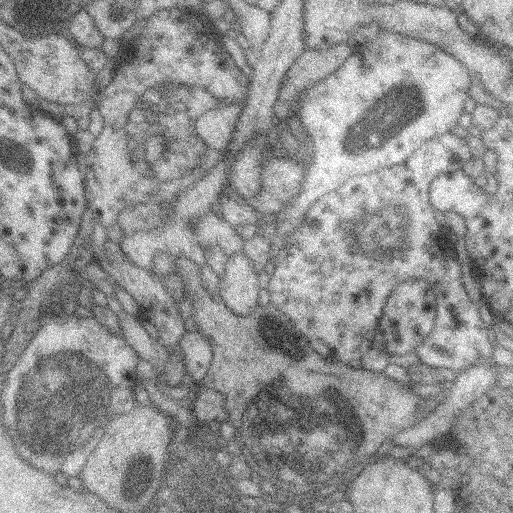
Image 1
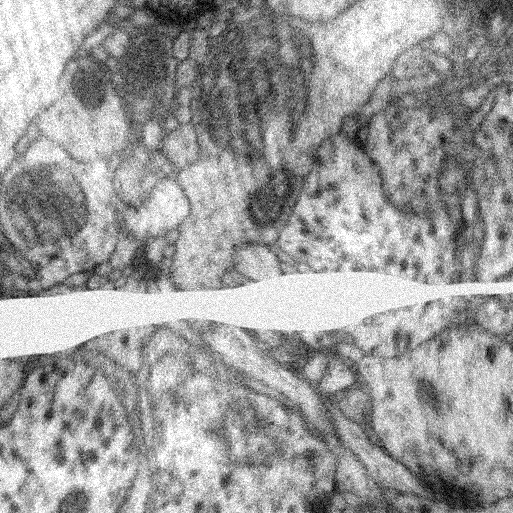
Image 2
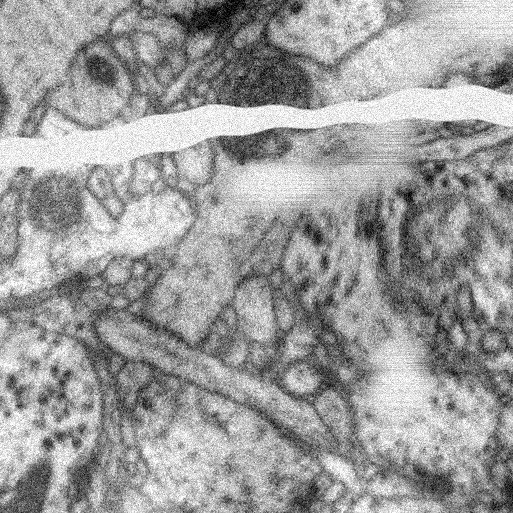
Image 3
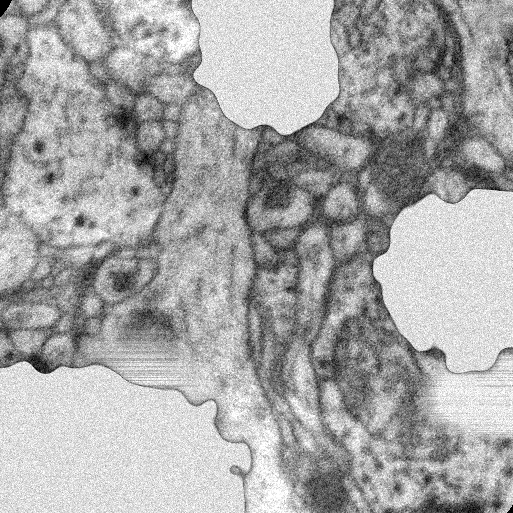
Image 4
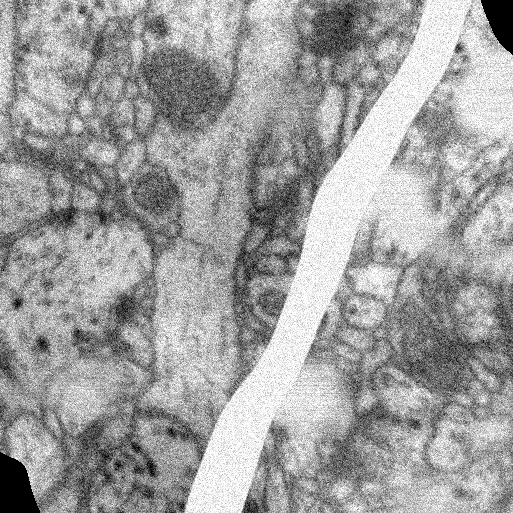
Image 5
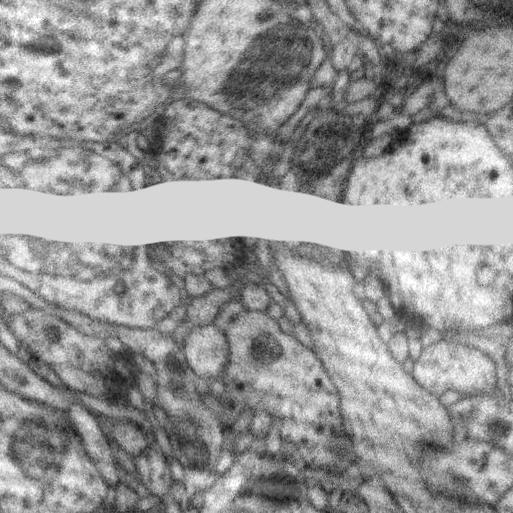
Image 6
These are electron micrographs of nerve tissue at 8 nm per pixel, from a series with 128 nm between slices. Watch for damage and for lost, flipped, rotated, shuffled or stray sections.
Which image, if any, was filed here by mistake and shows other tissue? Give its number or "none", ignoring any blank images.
none

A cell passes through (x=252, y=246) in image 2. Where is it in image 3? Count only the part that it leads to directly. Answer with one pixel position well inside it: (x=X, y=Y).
(x=257, y=319)

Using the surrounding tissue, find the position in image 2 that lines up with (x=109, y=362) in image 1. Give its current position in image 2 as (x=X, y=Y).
(x=94, y=226)

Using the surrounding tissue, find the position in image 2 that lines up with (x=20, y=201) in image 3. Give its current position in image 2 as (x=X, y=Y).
(x=10, y=207)

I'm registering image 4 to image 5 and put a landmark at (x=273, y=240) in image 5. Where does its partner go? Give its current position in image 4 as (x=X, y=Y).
(x=270, y=261)

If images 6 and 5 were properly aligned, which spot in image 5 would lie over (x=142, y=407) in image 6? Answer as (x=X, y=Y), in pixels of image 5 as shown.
(x=458, y=314)

